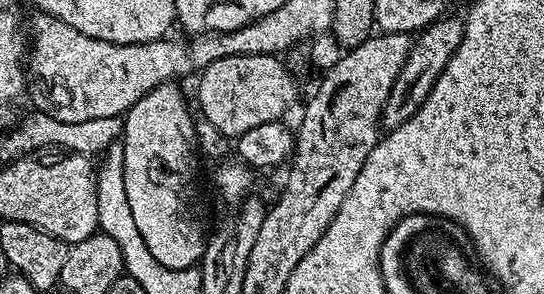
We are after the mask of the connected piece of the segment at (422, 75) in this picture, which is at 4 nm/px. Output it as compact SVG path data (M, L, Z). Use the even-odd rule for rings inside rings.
M450 16L439 17L413 38L404 67L400 67L400 75L382 108L380 125L383 130L389 131L400 127L400 123L408 123L408 119L416 115L424 99L428 99L428 91L432 91L436 79L444 71L448 59L452 59L456 47L460 47L462 37L466 33L466 26L461 16Z

